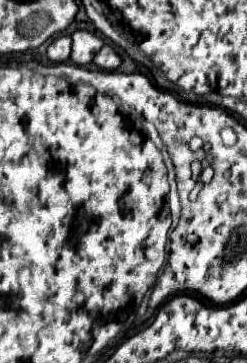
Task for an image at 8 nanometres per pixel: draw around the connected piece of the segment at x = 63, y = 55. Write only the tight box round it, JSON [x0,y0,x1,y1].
[48,35,72,63]

